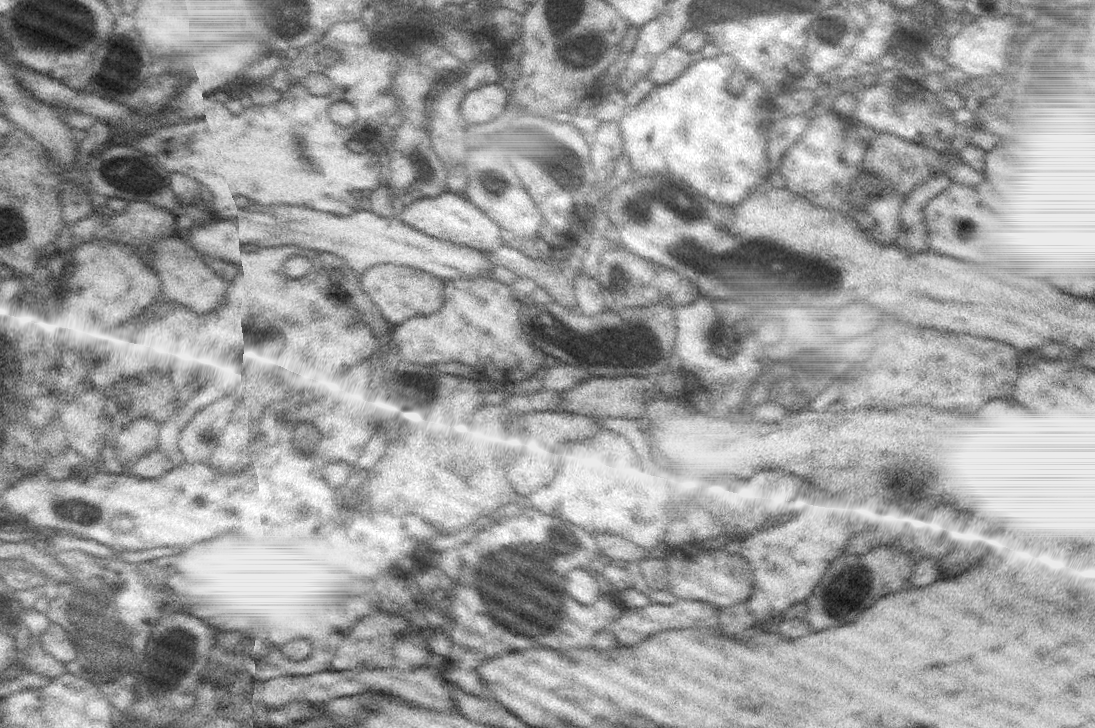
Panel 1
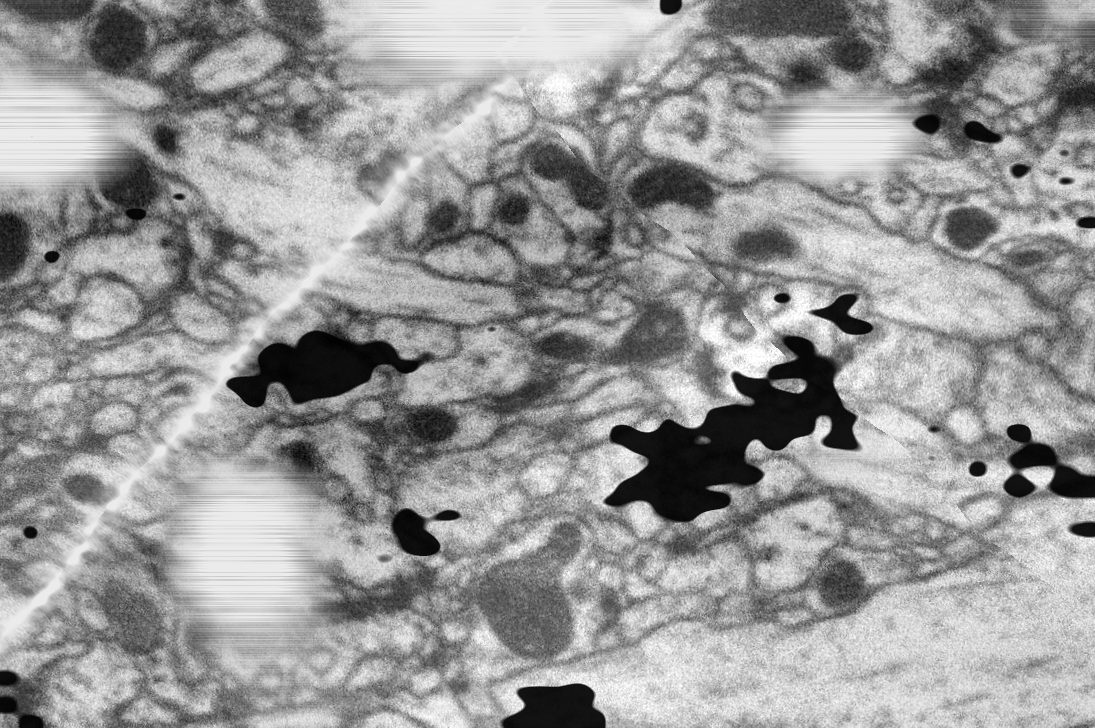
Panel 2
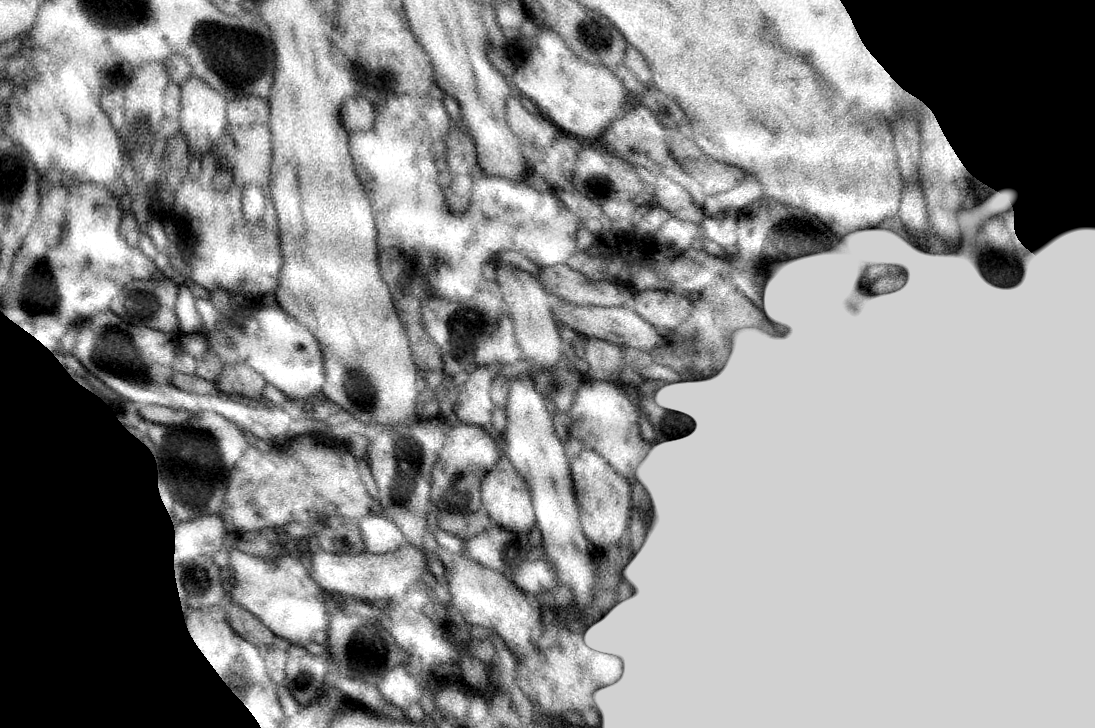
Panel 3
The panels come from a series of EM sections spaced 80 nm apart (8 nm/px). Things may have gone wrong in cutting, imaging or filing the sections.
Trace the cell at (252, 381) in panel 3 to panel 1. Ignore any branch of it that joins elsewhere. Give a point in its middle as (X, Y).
(672, 64)

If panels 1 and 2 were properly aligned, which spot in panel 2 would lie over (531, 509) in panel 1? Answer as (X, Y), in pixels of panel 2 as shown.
(538, 512)

